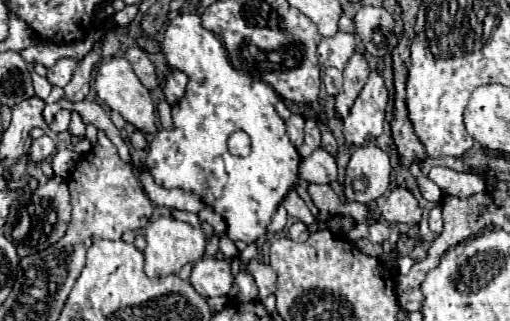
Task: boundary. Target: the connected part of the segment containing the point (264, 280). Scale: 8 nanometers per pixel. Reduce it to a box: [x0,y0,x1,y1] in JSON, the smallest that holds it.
[247,260,277,298]

